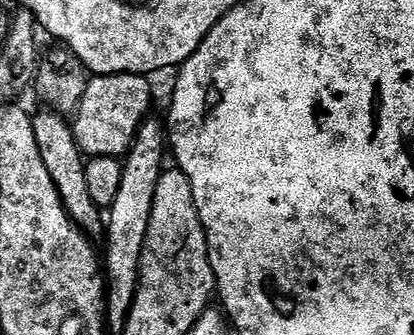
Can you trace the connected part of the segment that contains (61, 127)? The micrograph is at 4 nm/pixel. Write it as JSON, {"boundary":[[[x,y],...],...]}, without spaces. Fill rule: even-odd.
{"boundary":[[[35,111],[32,116],[36,146],[40,149],[40,159],[44,161],[48,174],[52,174],[52,182],[56,182],[60,202],[64,202],[64,210],[68,210],[70,221],[77,228],[82,229],[91,238],[101,237],[104,232],[104,212],[96,206],[96,202],[92,202],[90,197],[84,175],[86,160],[74,137],[71,121],[59,112],[42,111],[38,113]]]}

